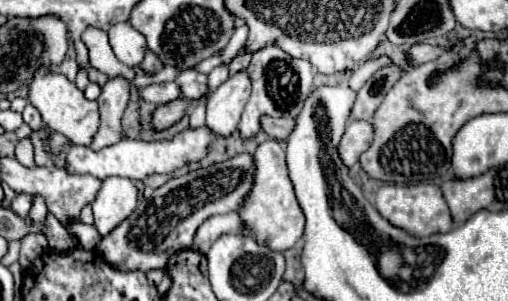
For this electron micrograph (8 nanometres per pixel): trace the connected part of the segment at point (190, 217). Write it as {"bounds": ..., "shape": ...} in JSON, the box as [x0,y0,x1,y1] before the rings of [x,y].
{"bounds":[99,155,253,271],"shape":[[[237,155],[207,169],[189,171],[183,177],[169,179],[163,187],[153,191],[149,205],[147,201],[139,203],[129,219],[101,239],[99,255],[119,271],[165,269],[167,257],[191,247],[195,231],[207,217],[237,211],[241,207],[243,197],[253,185],[253,173],[253,157]]]}

